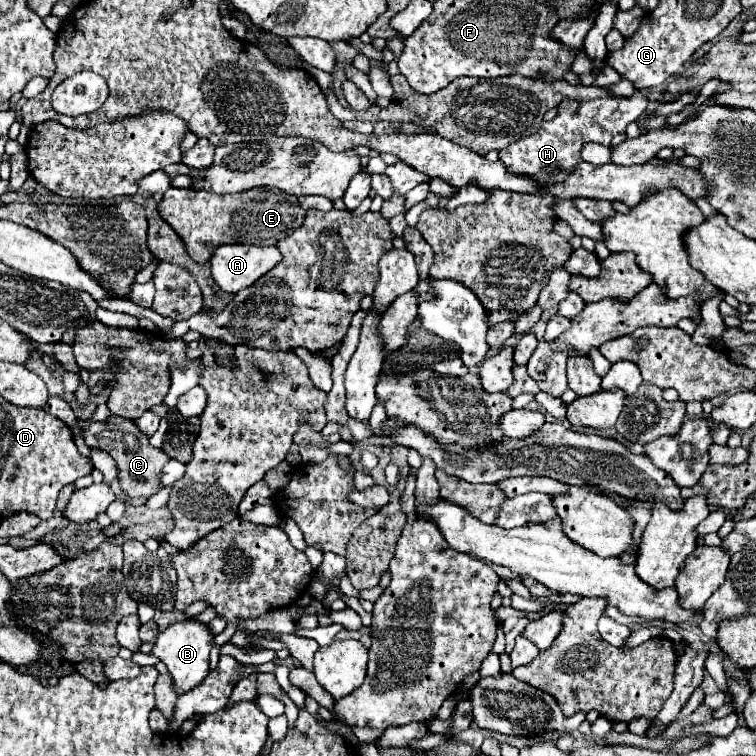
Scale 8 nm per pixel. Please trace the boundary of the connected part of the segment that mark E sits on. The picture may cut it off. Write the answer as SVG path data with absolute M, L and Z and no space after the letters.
M170 188L164 198L158 204L158 214L162 216L164 222L170 224L170 228L182 238L186 252L194 262L208 262L214 250L222 244L228 242L246 242L246 244L262 244L262 246L272 246L278 240L286 238L290 232L300 228L304 224L306 212L300 208L298 198L282 192L274 192L270 188L252 188L240 194L214 194L214 192L194 192L190 188Z

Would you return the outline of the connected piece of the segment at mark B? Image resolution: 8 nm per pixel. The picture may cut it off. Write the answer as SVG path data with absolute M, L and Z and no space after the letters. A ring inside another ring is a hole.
M182 620L182 624L172 624L168 630L164 630L152 648L152 656L162 660L172 676L174 692L176 696L186 694L190 688L196 688L202 684L208 672L208 656L212 650L212 634L208 634L206 624L198 624L192 620ZM194 632L194 634L192 634Z

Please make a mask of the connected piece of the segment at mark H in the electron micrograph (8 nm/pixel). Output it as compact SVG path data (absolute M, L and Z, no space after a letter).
M636 90L630 98L600 98L600 100L562 100L558 114L550 122L542 122L538 132L518 140L500 150L500 162L516 176L530 176L536 186L546 188L560 184L582 162L580 150L588 142L610 146L616 134L622 134L630 122L636 122L646 114L648 98Z

